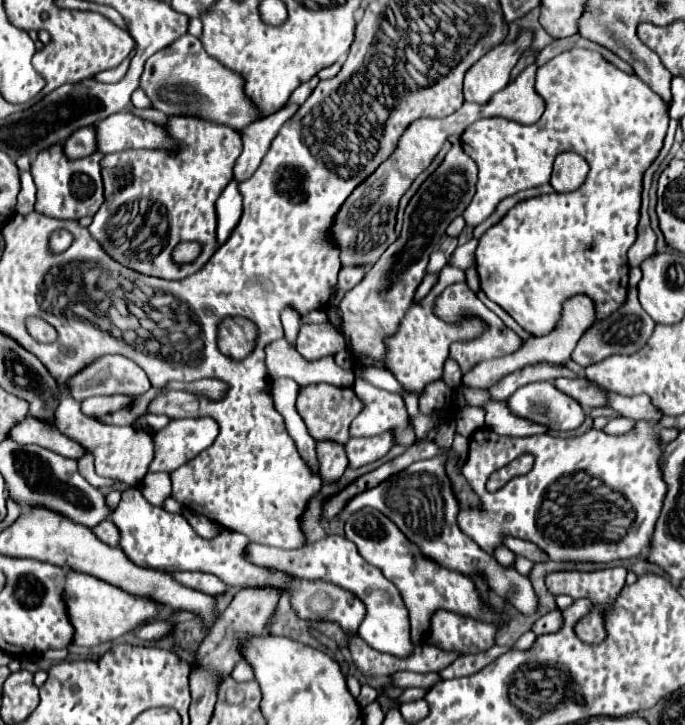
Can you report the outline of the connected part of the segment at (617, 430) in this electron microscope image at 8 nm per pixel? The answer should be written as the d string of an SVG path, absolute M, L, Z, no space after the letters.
M618 417L618 419L612 419L612 421L604 427L604 433L610 433L610 435L620 435L620 433L626 433L628 429L632 429L632 419Z

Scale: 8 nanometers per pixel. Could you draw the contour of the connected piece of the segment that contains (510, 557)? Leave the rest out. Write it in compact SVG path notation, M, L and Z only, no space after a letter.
M496 547L494 549L494 559L500 563L500 565L514 565L514 553L508 549L508 547Z

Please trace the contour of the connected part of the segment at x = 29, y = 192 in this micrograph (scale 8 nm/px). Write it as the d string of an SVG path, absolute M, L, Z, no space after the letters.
M30 171L20 173L20 177L22 177L22 191L18 195L18 207L16 207L16 211L18 213L30 213L34 209L34 201L36 201L36 185L32 181Z

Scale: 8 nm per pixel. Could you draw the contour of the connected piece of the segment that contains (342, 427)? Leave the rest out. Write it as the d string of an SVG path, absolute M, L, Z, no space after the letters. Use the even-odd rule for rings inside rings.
M328 383L306 385L300 389L298 399L296 399L296 411L300 413L302 421L306 423L310 435L316 441L330 439L330 441L346 443L350 437L350 423L360 413L360 409L362 409L362 403L356 397L356 393L352 391L352 387L334 387ZM322 415L326 415L326 423L322 423Z

